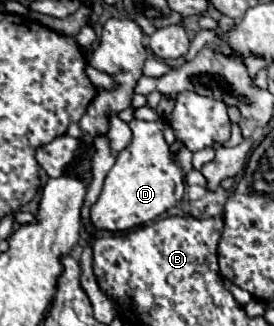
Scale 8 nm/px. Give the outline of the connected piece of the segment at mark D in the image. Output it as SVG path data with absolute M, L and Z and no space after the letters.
M131 120L129 128L133 132L131 144L117 154L113 168L109 170L103 190L97 202L91 206L91 224L97 230L121 232L153 222L159 214L177 206L183 198L183 178L193 168L191 150L181 148L177 158L171 158L169 144L161 136L161 122Z

